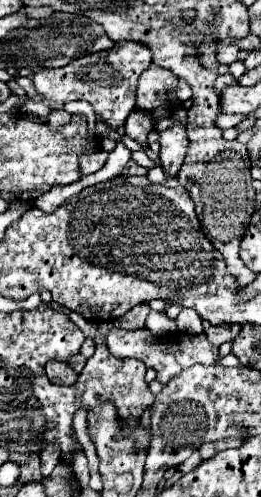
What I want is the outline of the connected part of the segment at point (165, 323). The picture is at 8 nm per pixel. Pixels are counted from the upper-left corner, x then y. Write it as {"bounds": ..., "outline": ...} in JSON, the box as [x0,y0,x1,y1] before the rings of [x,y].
{"bounds":[146,312,176,336],"outline":[[[150,312],[146,318],[146,328],[158,336],[172,334],[172,332],[176,332],[176,322],[170,320],[164,312]]]}

